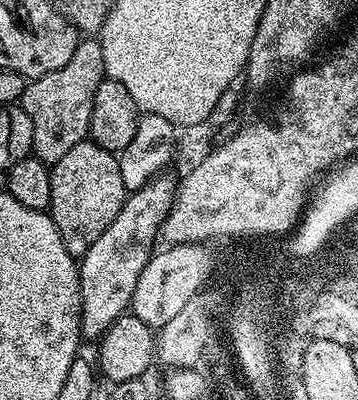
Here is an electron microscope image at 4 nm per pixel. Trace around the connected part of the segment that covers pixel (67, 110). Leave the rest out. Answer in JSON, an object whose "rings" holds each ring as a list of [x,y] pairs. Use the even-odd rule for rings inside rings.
{"rings":[[[79,39],[76,50],[60,70],[52,70],[43,76],[35,76],[29,81],[22,95],[20,106],[32,118],[32,155],[52,166],[72,146],[87,139],[90,134],[92,106],[96,98],[96,90],[106,76],[104,66],[104,50],[101,39]]]}

